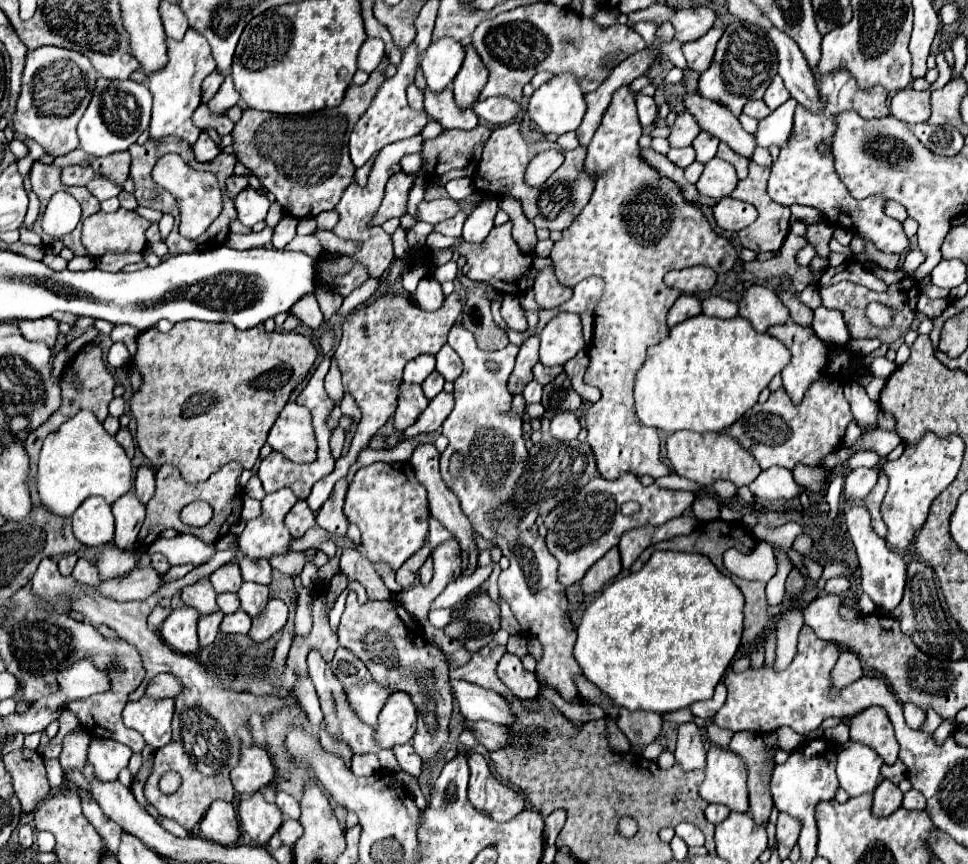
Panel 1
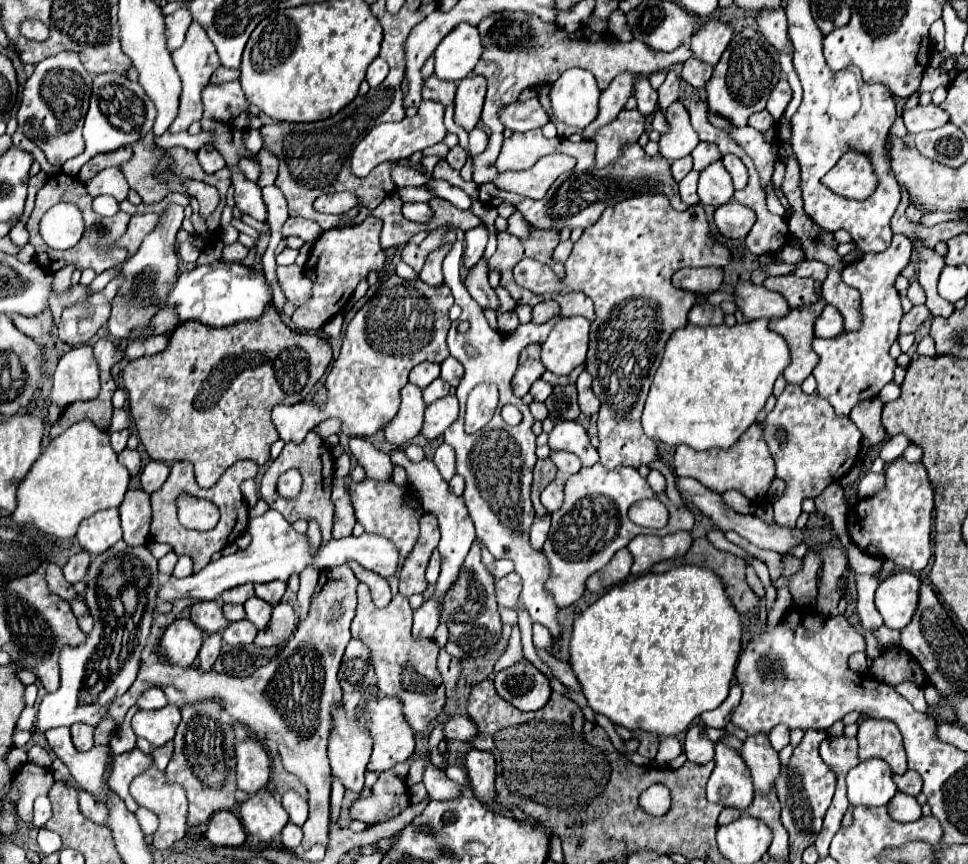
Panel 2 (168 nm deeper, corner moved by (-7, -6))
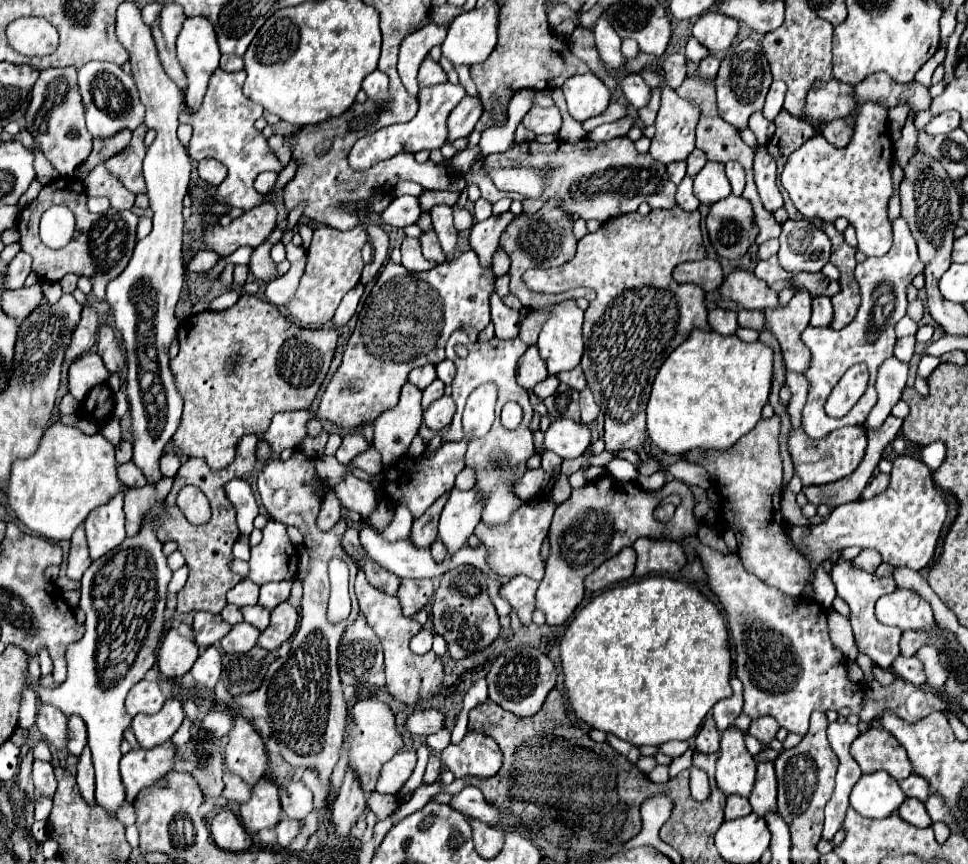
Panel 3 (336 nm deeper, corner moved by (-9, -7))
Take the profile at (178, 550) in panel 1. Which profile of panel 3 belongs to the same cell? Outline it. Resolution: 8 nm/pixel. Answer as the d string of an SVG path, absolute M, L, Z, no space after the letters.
M184 565L184 567L180 567L178 571L174 571L172 581L168 583L168 591L170 591L170 593L178 593L178 591L186 585L186 579L188 579L188 567Z

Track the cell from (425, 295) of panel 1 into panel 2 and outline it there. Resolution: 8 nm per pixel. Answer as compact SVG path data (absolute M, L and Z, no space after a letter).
M450 244L442 246L440 250L436 250L436 252L432 252L432 254L428 256L428 262L424 264L424 270L420 272L420 280L422 280L422 282L426 282L426 284L432 286L432 288L438 288L440 284L444 284L442 260L444 260L444 256L448 254L448 250L450 250Z

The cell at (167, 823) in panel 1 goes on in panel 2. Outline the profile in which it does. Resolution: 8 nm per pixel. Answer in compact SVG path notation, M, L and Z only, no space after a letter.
M140 807L135 813L135 816L145 835L152 835L158 829L159 818L152 811Z

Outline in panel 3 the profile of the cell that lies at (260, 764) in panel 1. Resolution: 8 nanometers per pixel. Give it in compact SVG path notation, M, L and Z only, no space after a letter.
M240 715L234 717L228 737L230 741L226 745L226 765L248 785L258 783L268 767L268 755L262 737Z

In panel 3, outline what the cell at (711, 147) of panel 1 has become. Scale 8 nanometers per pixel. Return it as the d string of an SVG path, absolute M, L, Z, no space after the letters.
M694 149L694 151L688 155L686 163L688 163L688 171L686 171L686 175L694 177L694 175L706 165L706 155L704 155L700 149Z

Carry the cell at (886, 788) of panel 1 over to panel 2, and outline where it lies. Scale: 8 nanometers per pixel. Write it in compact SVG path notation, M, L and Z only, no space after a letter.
M896 792L886 808L888 808L888 814L896 822L912 822L912 820L918 820L922 816L920 804L916 802L916 798L912 798L904 792Z

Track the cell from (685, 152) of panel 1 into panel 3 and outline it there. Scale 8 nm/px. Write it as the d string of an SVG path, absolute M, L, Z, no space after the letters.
M678 161L678 163L666 165L666 173L668 173L668 179L678 185L686 175L686 161Z

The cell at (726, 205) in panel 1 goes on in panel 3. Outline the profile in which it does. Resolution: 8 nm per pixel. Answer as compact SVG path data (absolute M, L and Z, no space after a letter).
M728 195L710 207L706 229L712 249L730 261L740 259L758 235L750 203L736 195Z

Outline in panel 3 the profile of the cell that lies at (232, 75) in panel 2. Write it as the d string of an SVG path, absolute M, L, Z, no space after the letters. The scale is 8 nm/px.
M222 55L220 67L224 71L240 71L240 69L244 69L244 61L238 55Z

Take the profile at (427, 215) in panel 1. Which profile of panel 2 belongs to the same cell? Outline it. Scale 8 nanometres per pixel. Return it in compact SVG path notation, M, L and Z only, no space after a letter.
M404 204L402 214L404 218L412 222L420 222L420 224L428 224L434 218L434 212L428 204Z

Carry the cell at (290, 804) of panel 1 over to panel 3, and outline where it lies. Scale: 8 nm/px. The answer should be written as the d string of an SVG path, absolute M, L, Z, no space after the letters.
M294 781L282 789L282 811L290 819L302 821L314 807L312 807L312 791L302 783Z

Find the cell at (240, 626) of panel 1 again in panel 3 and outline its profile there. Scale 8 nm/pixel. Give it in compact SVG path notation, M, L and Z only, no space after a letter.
M242 621L232 627L232 631L220 641L220 645L226 653L246 653L256 645L258 637L260 637L260 631Z

